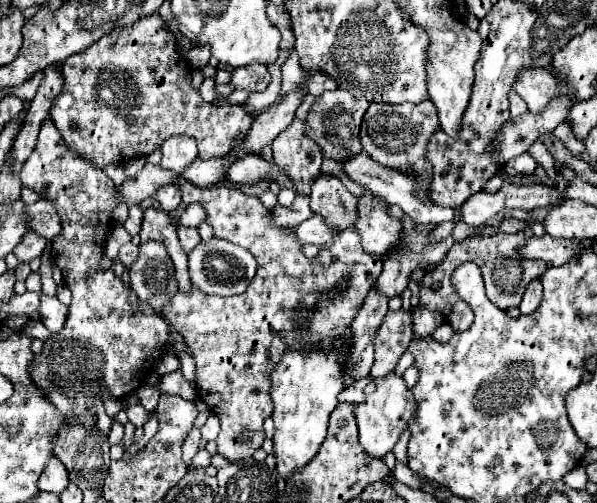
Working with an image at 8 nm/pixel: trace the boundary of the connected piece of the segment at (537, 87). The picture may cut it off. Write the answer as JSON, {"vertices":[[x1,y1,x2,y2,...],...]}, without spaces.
{"vertices":[[525,67,519,71,517,81,513,83,515,93,527,103,531,113,539,113,557,93,557,81,547,69]]}

